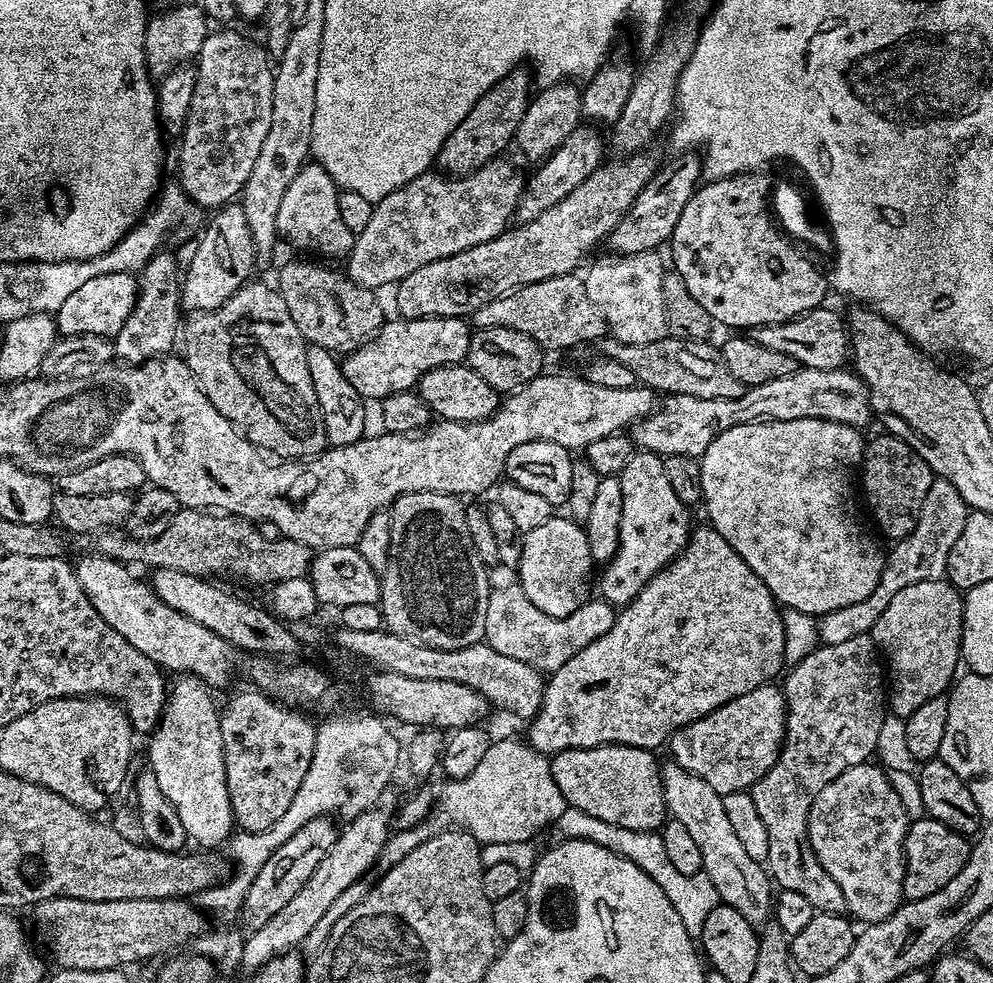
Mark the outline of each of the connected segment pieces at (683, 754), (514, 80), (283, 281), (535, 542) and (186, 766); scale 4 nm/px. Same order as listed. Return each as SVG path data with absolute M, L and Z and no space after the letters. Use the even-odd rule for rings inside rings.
M769 682L750 690L750 694L742 694L742 698L726 702L726 706L674 733L670 737L671 759L710 782L721 796L742 792L757 784L780 757L787 723L784 693L775 683Z
M509 71L493 88L486 90L486 94L482 94L482 98L474 102L470 114L466 114L466 118L462 118L458 126L454 126L440 151L439 165L443 165L447 173L457 174L459 177L468 176L504 154L516 139L516 131L522 122L522 114L526 114L529 99L527 74Z
M311 259L292 260L280 272L278 291L294 318L294 326L308 344L317 344L334 354L347 354L372 339L385 323L384 308L375 291L352 281L343 271L327 268L327 263L311 264Z
M553 514L542 526L523 533L522 558L518 569L518 583L526 598L554 618L566 618L590 599L588 583L593 583L594 561L586 542L583 527L564 514Z
M180 674L173 680L176 681L171 681L168 703L164 705L164 713L160 715L160 723L149 739L152 741L148 744L147 767L154 774L154 778L158 778L158 787L161 788L162 794L166 794L174 810L178 810L178 818L182 818L182 826L186 826L189 841L201 849L212 850L223 845L234 832L230 790L226 786L226 762L222 750L220 712L218 704L212 701L213 693L209 685L199 680L197 676Z

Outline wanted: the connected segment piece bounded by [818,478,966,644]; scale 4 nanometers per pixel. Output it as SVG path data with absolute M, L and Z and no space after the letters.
M939 478L933 479L930 490L926 490L926 502L922 502L922 510L918 514L918 522L908 536L895 541L887 553L884 569L878 578L878 586L862 602L854 602L854 606L842 606L842 610L825 612L819 617L819 643L833 644L847 642L849 638L867 636L872 631L874 622L882 618L882 610L890 606L890 598L898 594L898 590L906 590L906 586L914 586L918 582L939 580L947 573L950 550L954 546L958 534L962 534L962 526L966 515L966 505L962 494L950 486L950 482Z

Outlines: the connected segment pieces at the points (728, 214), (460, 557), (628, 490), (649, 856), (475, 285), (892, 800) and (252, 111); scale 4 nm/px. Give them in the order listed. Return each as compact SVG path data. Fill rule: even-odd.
M751 170L737 172L733 176L724 176L720 180L708 180L701 183L693 192L690 202L686 202L686 210L682 210L682 218L678 218L678 226L674 226L672 231L670 249L672 248L672 260L676 263L673 264L674 270L680 275L682 282L686 282L686 290L690 290L690 294L694 294L694 299L700 303L702 310L706 310L706 314L710 314L717 325L725 324L726 327L732 328L728 330L751 330L761 328L764 324L781 324L787 320L793 320L795 316L800 316L803 312L821 307L825 303L824 295L830 292L830 284L825 273L823 276L795 248L797 245L778 227L777 221L770 211L770 180L768 182L766 177L760 175L764 174Z
M411 492L402 494L390 506L392 525L390 526L390 554L388 565L380 577L380 613L384 616L383 627L393 636L401 636L403 640L418 642L422 646L430 646L438 650L458 650L466 646L474 646L484 640L486 630L486 602L490 591L488 584L489 569L480 561L474 550L474 542L470 542L470 530L466 530L464 517L465 505L455 496L447 496L445 492Z
M643 450L633 451L630 462L626 462L626 466L620 472L620 485L622 486L622 518L620 519L620 545L616 551L616 557L613 560L608 561L603 565L601 574L598 576L598 584L600 580L600 592L599 595L603 599L607 600L609 604L613 606L623 606L629 604L635 596L641 592L647 586L647 584L664 569L668 563L675 560L679 556L681 549L688 544L688 538L690 535L690 523L688 524L688 512L690 512L689 505L683 504L678 498L678 494L674 494L674 489L670 487L670 481L666 479L666 470L664 469L664 461L661 457L657 456L654 452L645 452Z
M570 807L564 811L562 818L556 820L555 827L560 828L561 837L594 842L606 850L617 852L619 856L634 862L634 866L638 866L643 872L650 874L650 878L654 878L654 882L658 882L658 886L662 886L666 898L670 898L670 906L674 906L674 910L678 910L678 918L682 918L682 926L686 926L686 934L690 934L693 938L700 937L702 926L706 926L706 918L710 914L710 910L714 910L716 905L721 903L719 894L716 893L710 878L703 870L693 876L687 876L678 874L678 870L674 870L674 866L670 866L670 858L666 858L659 831L626 830L614 826L610 822L602 822L602 818L594 818L582 810Z
M641 150L625 155L623 158L612 158L599 164L578 186L578 190L570 190L558 206L538 214L538 218L527 222L517 223L507 230L495 236L490 242L482 242L478 246L470 246L470 250L462 250L458 254L450 254L450 258L438 258L410 274L395 285L396 308L405 320L421 320L431 316L458 316L467 317L476 312L483 304L490 302L499 296L505 296L513 292L515 288L521 288L534 282L542 282L546 278L555 276L567 276L577 271L580 259L591 250L596 243L607 241L612 235L618 222L634 206L638 194L648 185L649 178L656 173L658 159L652 150Z
M872 762L859 764L842 774L838 774L838 778L834 778L834 782L827 784L818 794L818 798L814 798L812 809L808 815L808 841L818 858L818 862L822 862L826 874L830 874L830 878L834 878L834 882L838 882L845 901L850 902L850 912L851 908L853 912L851 912L851 915L857 921L859 921L858 919L864 920L863 923L865 925L876 924L878 921L886 919L890 913L900 907L904 900L904 839L908 833L908 825L910 823L906 810L902 806L902 801L898 798L898 794L894 794L894 786L889 773L887 771L883 772L880 768L875 768L874 765L875 763Z
M232 29L209 31L204 40L182 126L178 184L195 205L212 209L231 203L243 191L270 130L273 110L275 71L267 49Z

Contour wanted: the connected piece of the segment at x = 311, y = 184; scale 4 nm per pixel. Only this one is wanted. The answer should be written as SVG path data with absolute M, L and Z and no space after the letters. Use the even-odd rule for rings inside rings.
M308 162L301 167L299 174L294 178L294 182L290 182L290 186L286 186L286 194L282 194L282 206L278 206L278 222L276 223L276 231L281 241L289 240L296 248L301 248L301 253L312 254L308 252L317 252L317 257L328 258L324 256L340 256L347 257L351 252L354 243L354 234L350 230L346 230L346 222L342 222L342 214L338 214L338 198L340 192L334 181L330 178L330 174L326 174L326 170L321 164Z

